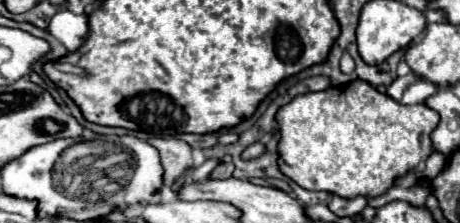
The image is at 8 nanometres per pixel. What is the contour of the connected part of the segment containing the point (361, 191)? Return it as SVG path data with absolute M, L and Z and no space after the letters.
M351 81L351 85L297 95L287 105L279 107L275 119L281 135L277 143L279 171L305 189L327 191L353 199L359 195L377 197L385 193L393 185L395 177L407 175L415 165L425 161L433 151L429 135L439 123L439 113L423 103L403 105L393 101L393 97L379 93L373 85L367 85L367 81Z

